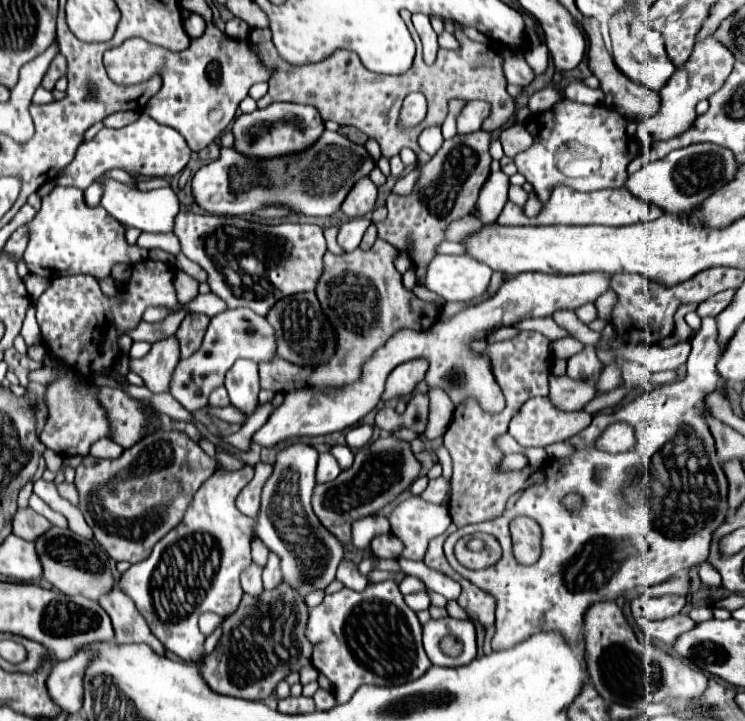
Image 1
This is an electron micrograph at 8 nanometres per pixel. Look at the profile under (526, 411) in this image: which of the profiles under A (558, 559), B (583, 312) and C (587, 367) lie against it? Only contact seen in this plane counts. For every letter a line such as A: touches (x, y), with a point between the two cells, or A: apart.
A: touches (582, 429)
B: apart
C: apart

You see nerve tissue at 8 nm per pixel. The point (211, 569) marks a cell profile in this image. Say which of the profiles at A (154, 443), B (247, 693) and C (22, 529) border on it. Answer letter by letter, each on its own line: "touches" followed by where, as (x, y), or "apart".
A: touches (178, 523)
B: touches (237, 607)
C: apart

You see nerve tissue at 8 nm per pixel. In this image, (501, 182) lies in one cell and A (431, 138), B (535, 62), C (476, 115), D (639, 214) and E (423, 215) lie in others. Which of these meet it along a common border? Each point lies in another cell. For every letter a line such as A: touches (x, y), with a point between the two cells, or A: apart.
A: apart
B: apart
C: apart
D: touches (500, 211)
E: touches (480, 191)

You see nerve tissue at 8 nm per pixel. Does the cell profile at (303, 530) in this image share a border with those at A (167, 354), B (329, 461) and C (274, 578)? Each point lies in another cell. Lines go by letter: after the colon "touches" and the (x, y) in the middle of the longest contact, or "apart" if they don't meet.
A: apart
B: touches (316, 468)
C: touches (279, 564)

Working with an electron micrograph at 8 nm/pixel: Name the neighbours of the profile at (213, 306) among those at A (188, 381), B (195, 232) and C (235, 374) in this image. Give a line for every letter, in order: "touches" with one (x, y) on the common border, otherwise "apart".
A: touches (218, 313)
B: touches (220, 298)
C: apart

